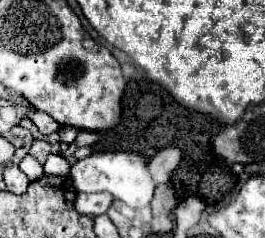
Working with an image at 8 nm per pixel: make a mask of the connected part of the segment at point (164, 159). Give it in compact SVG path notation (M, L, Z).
M168 147L168 149L162 149L160 153L156 153L156 157L148 165L154 183L156 185L166 183L170 173L178 167L178 163L180 163L180 151L176 147Z

